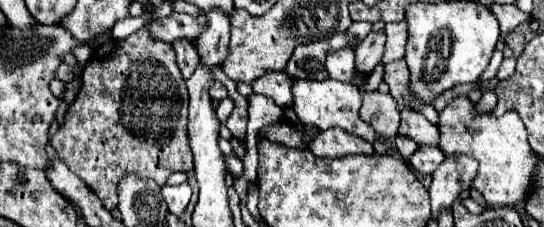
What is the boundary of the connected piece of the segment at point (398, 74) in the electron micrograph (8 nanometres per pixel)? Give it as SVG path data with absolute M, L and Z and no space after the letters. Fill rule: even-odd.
M404 59L386 63L384 81L390 85L390 95L400 103L400 107L408 107L408 99L412 97L412 89L408 87L408 65Z

